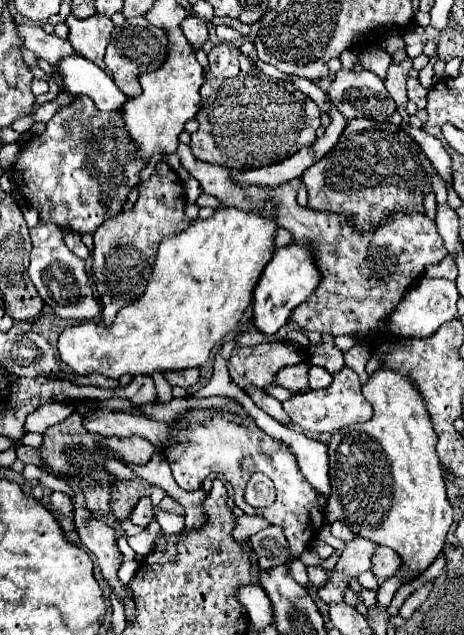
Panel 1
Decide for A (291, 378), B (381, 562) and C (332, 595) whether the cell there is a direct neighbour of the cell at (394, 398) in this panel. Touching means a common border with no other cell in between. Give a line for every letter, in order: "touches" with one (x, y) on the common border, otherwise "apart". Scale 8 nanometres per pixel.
A: apart
B: touches (395, 552)
C: touches (366, 539)

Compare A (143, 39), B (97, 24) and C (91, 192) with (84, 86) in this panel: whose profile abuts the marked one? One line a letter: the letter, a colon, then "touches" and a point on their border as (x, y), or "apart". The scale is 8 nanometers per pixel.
A: touches (119, 88)
B: touches (92, 62)
C: touches (95, 105)

